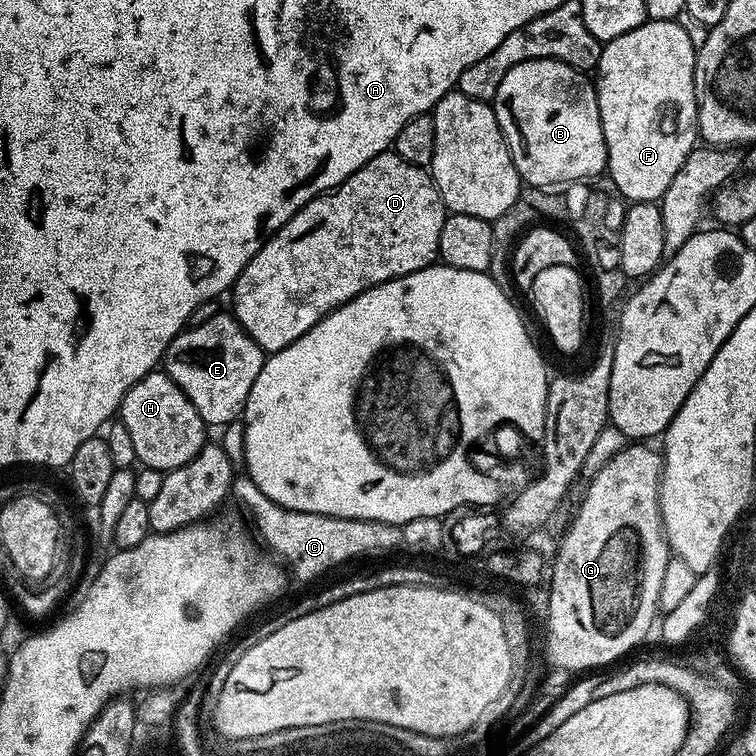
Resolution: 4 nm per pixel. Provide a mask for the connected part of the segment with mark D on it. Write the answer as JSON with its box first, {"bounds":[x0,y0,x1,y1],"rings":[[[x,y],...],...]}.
{"bounds":[231,150,446,353],"rings":[[[394,150],[378,154],[338,187],[321,192],[309,204],[299,208],[264,243],[231,289],[231,311],[264,353],[282,350],[290,346],[290,342],[302,338],[302,334],[323,316],[367,288],[437,263],[445,219],[446,209],[440,192],[423,167],[404,161]]]}

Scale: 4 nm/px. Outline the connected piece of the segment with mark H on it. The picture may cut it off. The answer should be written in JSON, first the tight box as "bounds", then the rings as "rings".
{"bounds":[118,370,206,473],"rings":[[[163,370],[146,373],[126,393],[120,404],[118,420],[126,426],[126,430],[130,430],[137,461],[145,468],[153,468],[162,473],[186,466],[186,462],[195,458],[206,443],[204,420],[198,410],[194,410],[190,398],[182,394],[179,386]]]}

